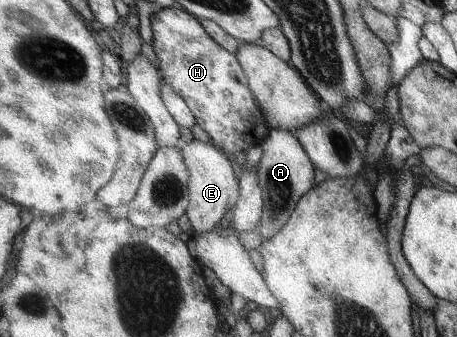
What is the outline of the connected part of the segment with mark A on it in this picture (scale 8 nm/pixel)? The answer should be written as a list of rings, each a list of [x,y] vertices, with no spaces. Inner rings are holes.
[[[272,129],[260,147],[262,156],[259,162],[259,182],[263,191],[265,210],[255,231],[261,235],[264,243],[288,223],[299,201],[315,186],[316,167],[302,142],[288,130]]]

